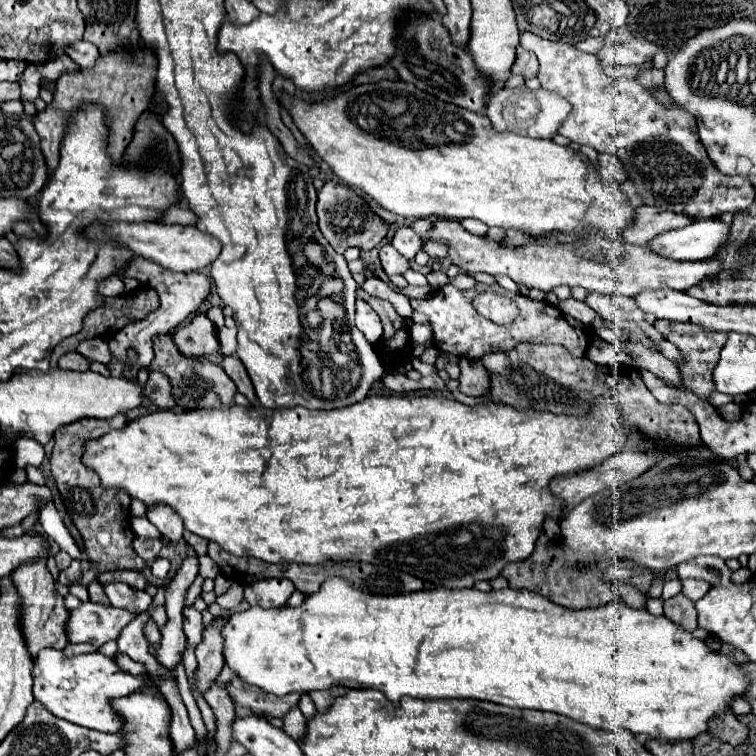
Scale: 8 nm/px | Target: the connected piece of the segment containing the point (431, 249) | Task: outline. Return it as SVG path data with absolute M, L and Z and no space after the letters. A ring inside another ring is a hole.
M429 241L425 245L425 251L431 255L431 257L447 257L449 255L449 245L445 241Z

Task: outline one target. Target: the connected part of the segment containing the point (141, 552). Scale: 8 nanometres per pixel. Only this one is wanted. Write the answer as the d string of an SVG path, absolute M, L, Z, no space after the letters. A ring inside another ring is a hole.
M135 539L133 543L137 555L145 561L145 563L153 563L159 557L159 551L163 547L163 543L159 539Z

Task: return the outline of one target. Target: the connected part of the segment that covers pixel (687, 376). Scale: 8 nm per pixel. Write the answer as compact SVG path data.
M657 321L659 331L663 333L663 337L667 341L671 341L679 351L683 361L679 363L679 371L681 375L681 385L685 389L691 389L699 399L707 401L709 395L715 391L713 387L713 371L719 359L719 351L725 345L727 333L719 333L719 331L705 331L699 325L693 323L669 323L669 321Z

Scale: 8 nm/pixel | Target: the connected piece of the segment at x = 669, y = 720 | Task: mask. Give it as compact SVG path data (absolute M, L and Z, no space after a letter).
M329 577L321 589L309 595L299 607L249 607L247 611L239 611L231 615L227 625L223 627L223 657L225 665L233 669L233 673L255 687L261 687L265 693L271 695L287 695L293 691L313 691L313 689L329 689L333 685L343 687L369 687L379 689L387 695L389 701L397 703L401 697L419 697L419 699L483 699L493 701L507 707L517 709L541 709L567 715L575 721L587 723L595 729L627 729L631 733L645 733L649 737L663 737L663 739L695 739L699 733L707 731L707 721L713 715L723 713L729 705L733 695L743 695L747 689L747 677L741 673L739 665L725 657L723 653L711 651L701 639L695 639L689 631L683 631L667 617L651 615L649 611L637 611L627 607L621 599L597 607L597 609L579 609L571 611L551 603L549 599L527 591L527 589L501 589L501 591L477 591L477 589L433 589L433 591L415 591L405 595L369 595L359 587L353 587L345 577Z

